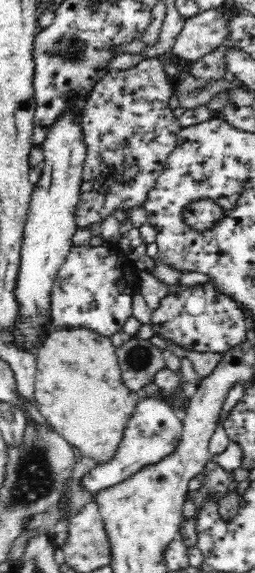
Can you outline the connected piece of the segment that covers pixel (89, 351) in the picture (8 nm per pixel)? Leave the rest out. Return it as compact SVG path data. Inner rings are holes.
M56 325L35 355L34 394L40 413L54 431L96 462L113 457L124 425L139 399L136 392L124 386L115 349L110 336L94 329Z

